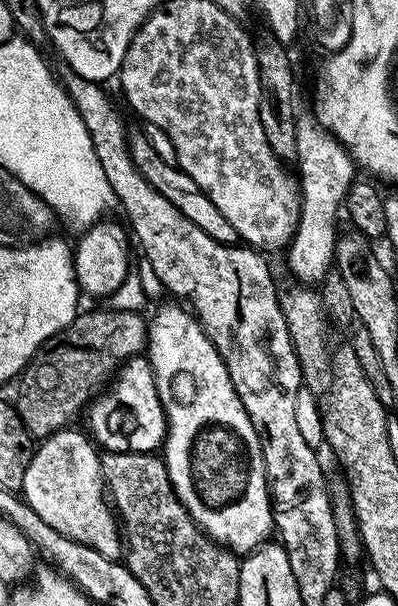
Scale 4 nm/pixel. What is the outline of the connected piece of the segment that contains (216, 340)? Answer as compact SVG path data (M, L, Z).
M71 72L65 73L65 78L62 78L62 85L68 92L71 105L82 116L82 120L86 124L86 132L90 132L90 140L94 144L94 152L98 156L98 164L102 164L102 172L106 172L106 180L110 180L110 188L114 192L119 209L124 209L125 214L129 220L132 221L130 225L131 233L140 241L140 246L144 249L144 254L148 257L148 262L152 265L152 270L156 273L156 278L169 290L172 294L177 294L190 307L196 319L203 326L208 339L214 344L214 348L222 356L222 360L226 364L226 368L230 372L230 378L234 384L234 388L238 392L238 396L242 400L242 404L246 408L246 412L250 416L250 420L254 424L254 428L259 430L262 435L264 444L264 463L266 464L266 472L268 473L270 482L270 490L273 495L279 496L284 490L284 482L280 478L320 478L324 474L324 470L320 467L320 458L315 449L312 449L310 444L306 444L305 437L302 436L301 429L298 428L297 423L297 399L299 390L302 387L302 375L300 372L300 356L297 354L294 344L290 338L290 332L286 326L286 316L282 316L282 308L280 307L280 290L276 282L272 279L272 270L268 267L268 262L263 258L265 255L259 249L253 248L247 244L229 244L226 242L219 242L210 236L206 236L206 232L202 232L202 228L198 228L198 224L194 224L190 220L186 220L186 216L182 212L178 212L178 208L174 208L174 204L170 204L170 200L166 200L166 196L162 196L162 192L158 192L155 188L148 185L146 176L142 174L136 167L132 159L132 152L128 147L128 140L130 137L130 130L124 127L124 118L120 115L120 110L116 107L116 102L110 95L104 91L105 87L98 82L91 82L82 76L73 74Z

